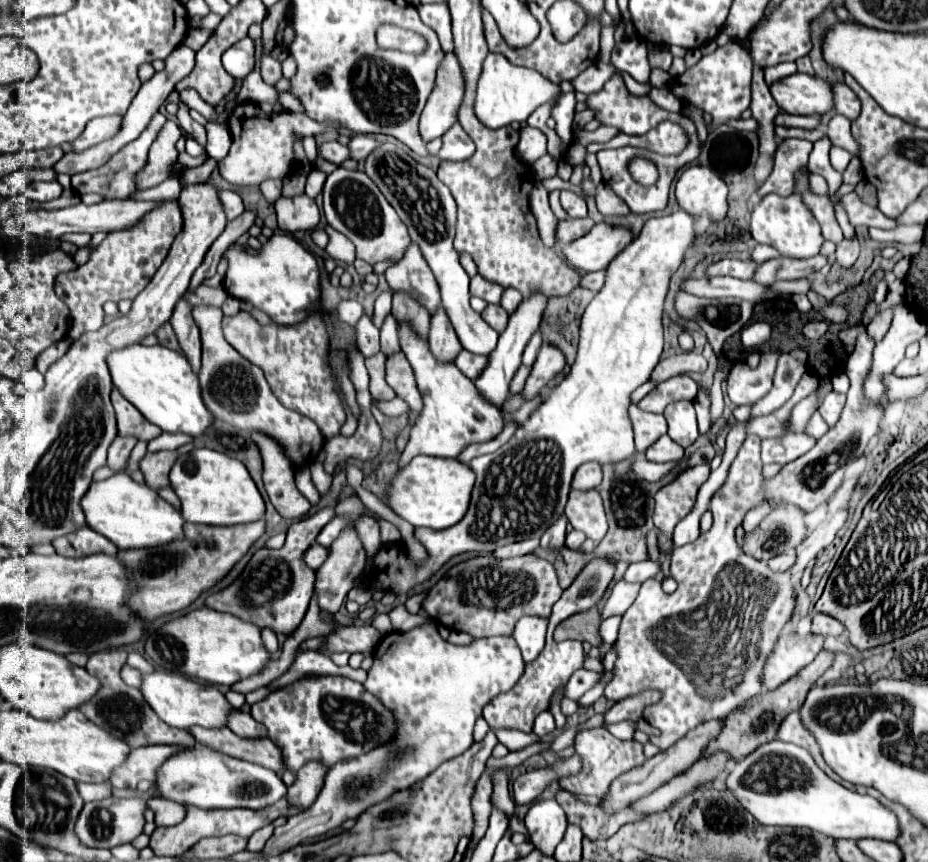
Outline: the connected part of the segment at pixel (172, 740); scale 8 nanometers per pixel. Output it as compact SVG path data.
M106 650L106 652L96 652L94 656L90 656L86 670L100 680L102 688L98 692L98 696L94 696L94 700L88 700L86 704L82 704L80 712L94 722L96 726L100 726L102 730L110 732L112 736L118 736L126 742L130 742L132 748L138 746L148 746L148 744L174 744L174 746L194 746L196 740L194 736L190 736L188 730L180 730L180 728L172 728L166 722L162 722L156 712L146 704L142 692L138 688L128 686L122 678L120 678L120 670L126 664L128 652L126 650Z

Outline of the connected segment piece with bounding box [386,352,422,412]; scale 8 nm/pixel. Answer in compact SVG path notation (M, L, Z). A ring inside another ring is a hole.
M402 352L390 354L386 360L386 382L392 386L398 398L402 398L412 412L422 410L422 398L414 380L414 372Z

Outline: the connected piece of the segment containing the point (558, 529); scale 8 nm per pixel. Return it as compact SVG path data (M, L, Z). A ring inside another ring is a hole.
M562 516L558 522L554 522L542 536L540 546L542 548L562 548L564 546L564 536L566 536L566 524L568 520Z

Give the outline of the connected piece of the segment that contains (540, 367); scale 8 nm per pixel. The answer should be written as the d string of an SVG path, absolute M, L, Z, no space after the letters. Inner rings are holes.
M542 344L538 358L534 362L534 370L530 372L524 388L524 396L532 400L540 394L540 390L566 366L566 356L562 356L560 348L554 348L554 344Z

